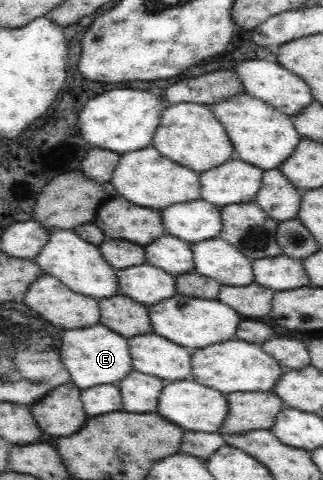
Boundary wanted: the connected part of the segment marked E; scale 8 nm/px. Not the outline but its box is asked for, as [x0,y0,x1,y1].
[60,325,133,389]

